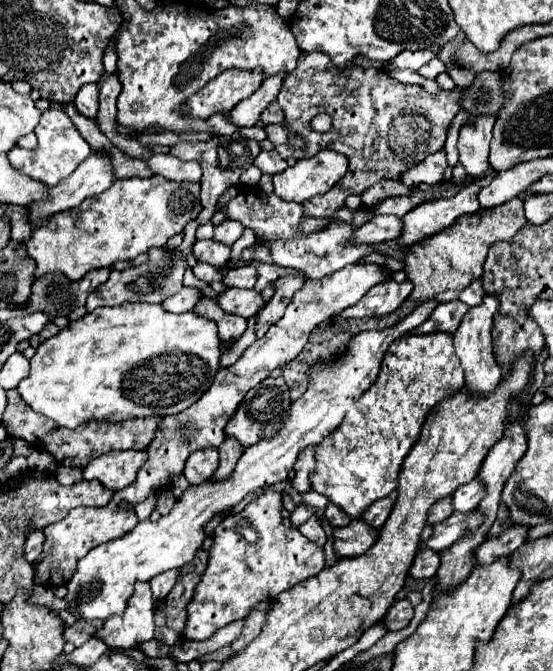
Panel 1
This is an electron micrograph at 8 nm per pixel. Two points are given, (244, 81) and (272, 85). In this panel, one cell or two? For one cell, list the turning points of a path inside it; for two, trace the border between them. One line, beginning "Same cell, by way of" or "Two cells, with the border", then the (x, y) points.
Two cells, with the border (228, 112), (231, 112), (247, 97), (251, 97), (261, 87), (266, 77)

